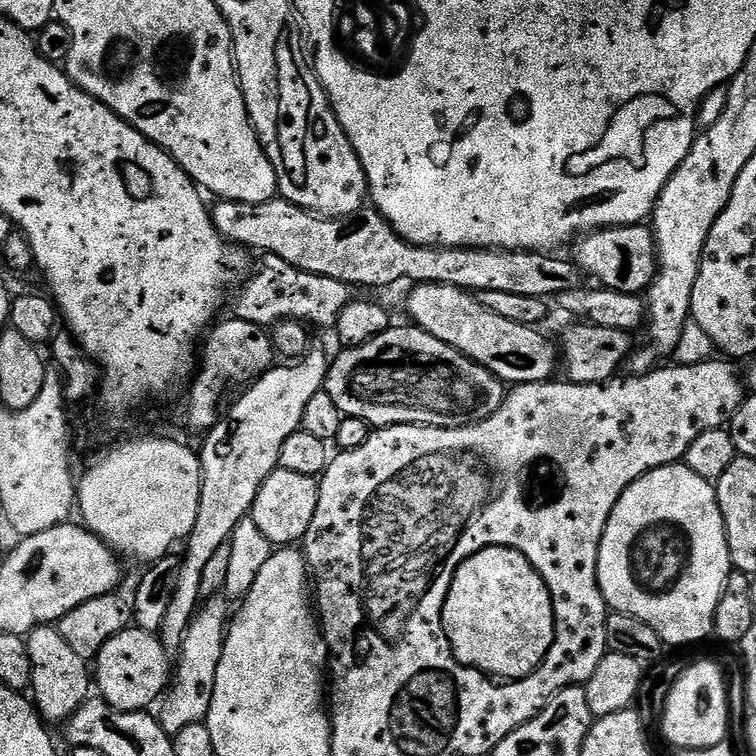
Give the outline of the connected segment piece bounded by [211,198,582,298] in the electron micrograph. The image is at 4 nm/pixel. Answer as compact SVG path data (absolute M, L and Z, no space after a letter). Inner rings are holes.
M283 198L264 204L220 200L217 205L211 209L212 221L225 240L248 250L257 248L260 254L282 258L303 272L338 278L338 282L346 282L357 289L388 288L399 280L412 280L413 285L445 284L473 294L502 290L502 294L558 298L582 284L580 269L571 259L559 260L556 254L411 244L403 240L388 225L387 218L372 206L361 208L355 216L329 218L310 213Z

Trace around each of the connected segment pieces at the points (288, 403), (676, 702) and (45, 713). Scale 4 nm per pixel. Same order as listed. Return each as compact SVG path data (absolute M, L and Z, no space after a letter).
M312 350L295 362L284 365L285 368L269 368L263 376L247 385L239 393L241 396L237 398L236 405L229 412L227 409L203 437L204 449L198 452L202 474L198 519L194 521L194 530L183 545L184 556L176 574L176 589L172 592L172 601L168 603L164 623L158 633L169 653L179 653L184 647L184 636L202 600L199 586L206 562L217 553L218 546L232 539L235 528L251 513L254 498L258 498L264 479L275 472L280 463L286 438L301 431L302 410L306 410L306 402L310 402L310 398L325 387L330 360Z
M692 664L672 684L664 704L664 736L676 750L725 743L728 737L728 692L716 664Z
M56 626L35 628L28 633L26 643L32 667L30 696L40 713L40 719L49 725L63 725L90 699L91 692L88 691L93 691L94 680L90 675L89 661L78 658L78 654L66 646L66 638L62 638Z

